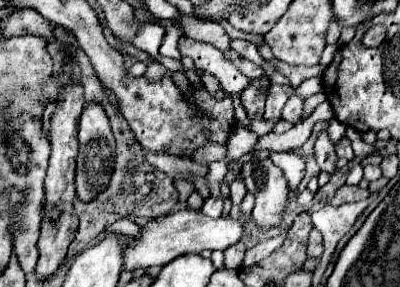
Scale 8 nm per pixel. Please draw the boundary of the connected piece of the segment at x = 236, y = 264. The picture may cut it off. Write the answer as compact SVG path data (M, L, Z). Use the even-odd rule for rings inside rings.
M235 243L225 251L225 267L227 269L239 269L243 265L243 255L245 255L245 245Z

